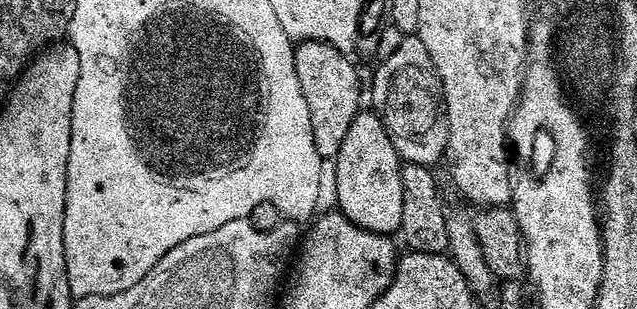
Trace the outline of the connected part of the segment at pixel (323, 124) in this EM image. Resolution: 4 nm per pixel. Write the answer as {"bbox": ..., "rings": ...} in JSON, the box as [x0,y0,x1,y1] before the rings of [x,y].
{"bbox":[296,40,360,133],"rings":[[[318,40],[301,43],[296,48],[296,70],[298,83],[310,110],[310,126],[313,131],[338,130],[345,133],[355,122],[360,108],[360,80],[356,68],[345,53],[334,50]]]}

